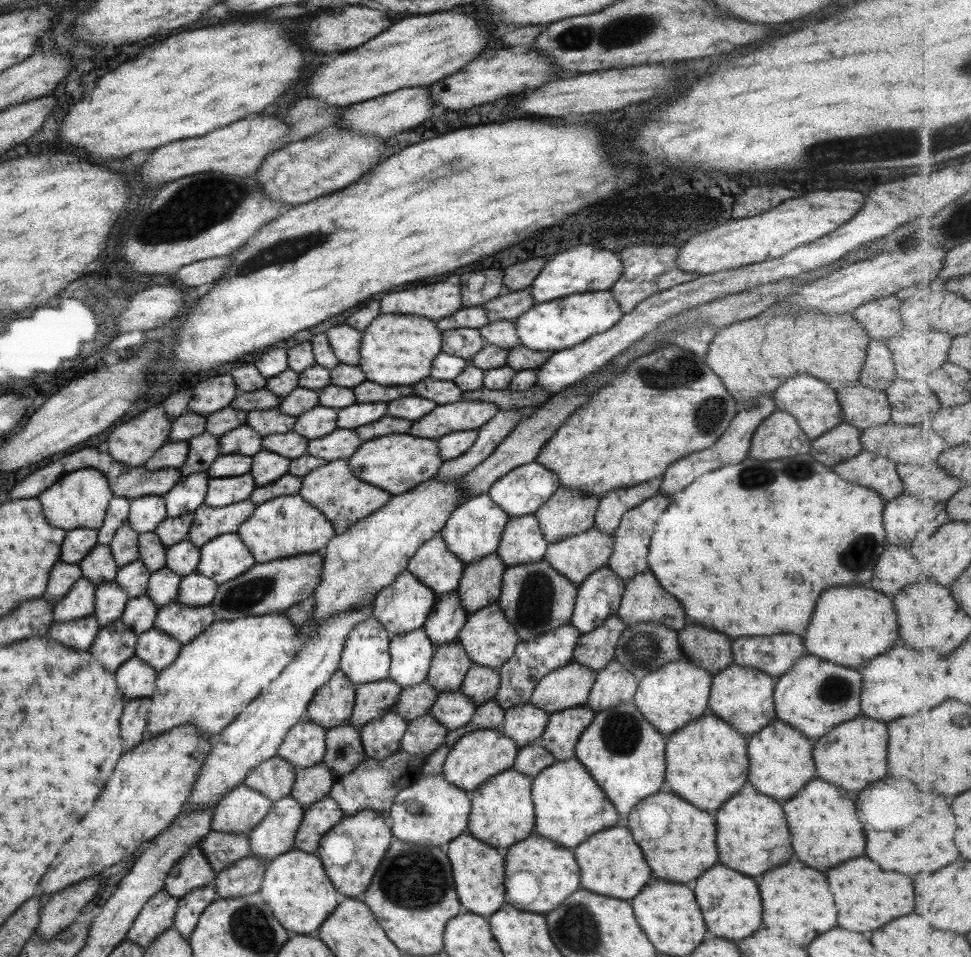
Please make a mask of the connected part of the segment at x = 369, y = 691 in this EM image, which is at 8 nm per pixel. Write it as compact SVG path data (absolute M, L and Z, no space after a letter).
M385 677L384 680L359 684L355 687L354 705L348 724L358 729L373 719L392 710L397 702L400 687Z

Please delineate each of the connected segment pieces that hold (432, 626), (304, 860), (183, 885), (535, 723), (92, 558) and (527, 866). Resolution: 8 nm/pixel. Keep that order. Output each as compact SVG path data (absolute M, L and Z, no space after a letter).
M457 591L436 597L432 610L423 624L423 631L431 641L433 650L439 645L456 642L459 629L465 625L468 613L459 603Z
M295 848L269 861L258 893L263 902L271 908L271 913L279 924L291 930L291 934L295 932L299 935L309 935L313 930L317 930L319 924L335 910L339 900L343 900L343 896L339 896L339 892L325 875L317 855Z
M195 844L169 869L163 889L179 900L194 888L212 881L215 875L199 846Z
M529 702L504 711L504 720L499 730L509 737L517 748L521 748L540 738L547 721L547 711L542 711Z
M96 544L78 563L81 577L93 587L114 581L118 567L114 564L108 545Z
M532 832L527 838L512 844L502 854L505 866L503 875L506 879L511 878L517 872L529 872L539 882L539 892L535 900L527 908L519 908L519 910L545 914L559 906L565 900L565 896L573 894L579 888L579 866L575 864L573 854L569 850L565 850L565 847L559 845L559 843L549 839L545 840L541 836L535 836L535 832Z

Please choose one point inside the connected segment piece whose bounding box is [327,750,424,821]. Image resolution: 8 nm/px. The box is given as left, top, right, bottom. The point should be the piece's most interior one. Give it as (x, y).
(373, 784)

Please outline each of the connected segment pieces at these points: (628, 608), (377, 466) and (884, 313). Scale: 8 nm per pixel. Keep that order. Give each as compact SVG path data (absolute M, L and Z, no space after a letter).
M649 570L625 581L616 616L626 626L653 622L678 631L685 624L685 612L681 604L671 594L663 592L663 588L659 588Z
M395 433L374 437L369 442L362 441L347 459L347 468L361 482L381 488L390 496L397 496L434 477L441 463L443 460L439 457L437 439Z
M901 294L879 297L859 305L851 312L851 317L863 327L865 333L869 335L869 340L886 340L902 327L902 320L899 320L902 303Z

